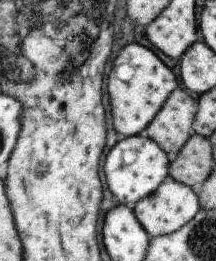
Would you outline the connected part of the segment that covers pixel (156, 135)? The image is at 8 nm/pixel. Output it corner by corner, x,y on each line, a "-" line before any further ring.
180,87
174,89
170,95
170,103
162,107
162,115
145,127
146,133
154,143
159,144
173,159
184,142
193,133
191,123
197,108
197,101
192,99

